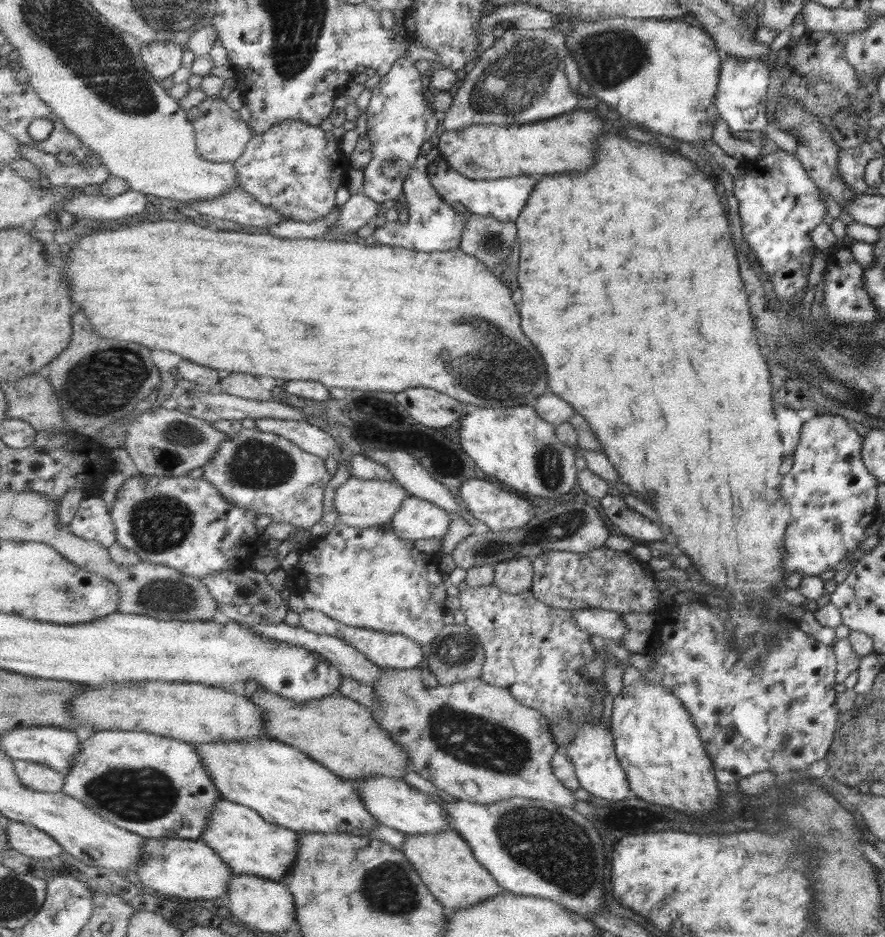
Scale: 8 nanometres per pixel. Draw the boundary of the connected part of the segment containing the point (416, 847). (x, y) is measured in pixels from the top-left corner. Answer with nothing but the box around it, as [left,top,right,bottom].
[402,830,506,911]

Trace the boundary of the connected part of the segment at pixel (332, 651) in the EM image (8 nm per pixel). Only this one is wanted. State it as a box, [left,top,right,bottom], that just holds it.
[252,623,386,685]

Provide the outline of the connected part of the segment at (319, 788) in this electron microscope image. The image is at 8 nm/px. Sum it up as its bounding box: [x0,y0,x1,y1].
[195,736,380,835]

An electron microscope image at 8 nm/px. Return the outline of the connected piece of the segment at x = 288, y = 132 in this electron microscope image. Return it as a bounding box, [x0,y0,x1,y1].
[234,119,353,222]

